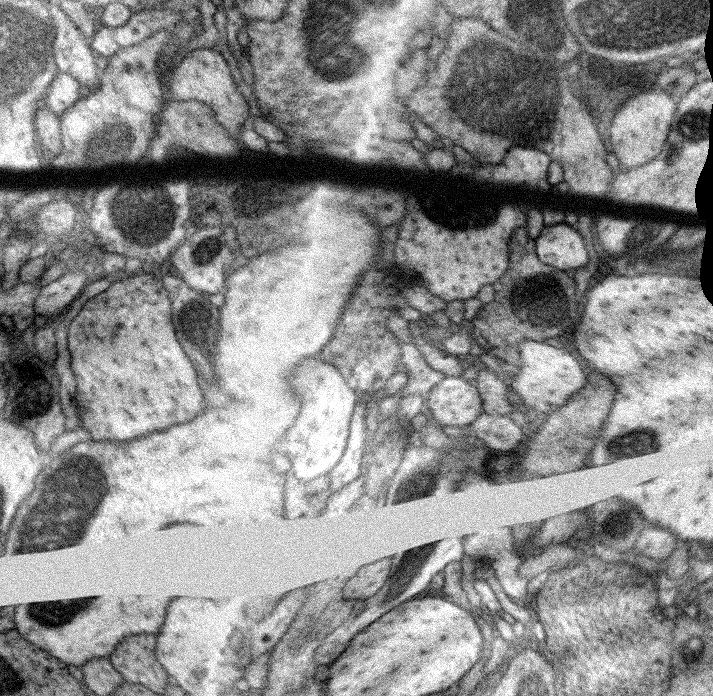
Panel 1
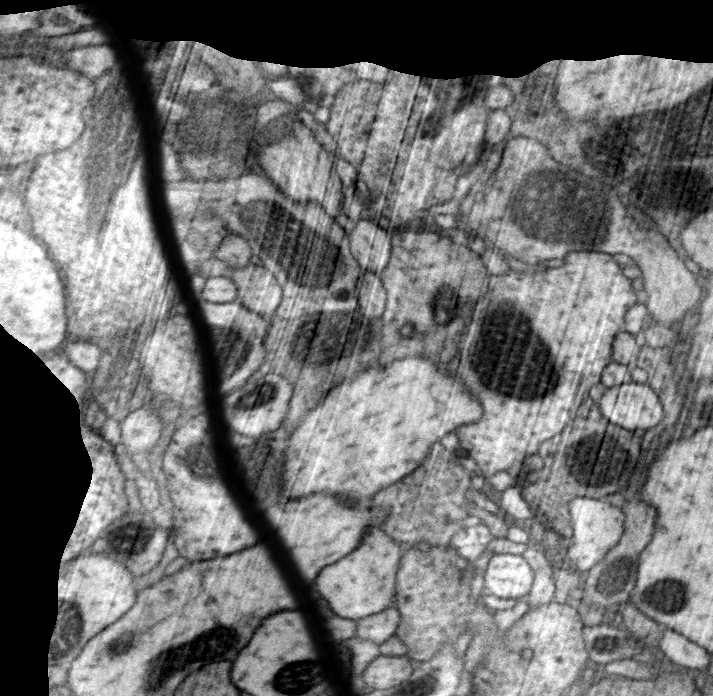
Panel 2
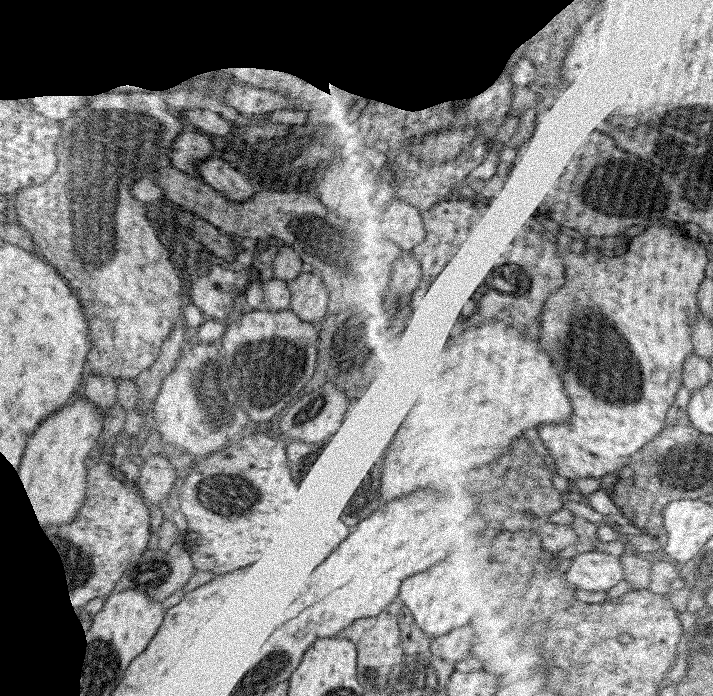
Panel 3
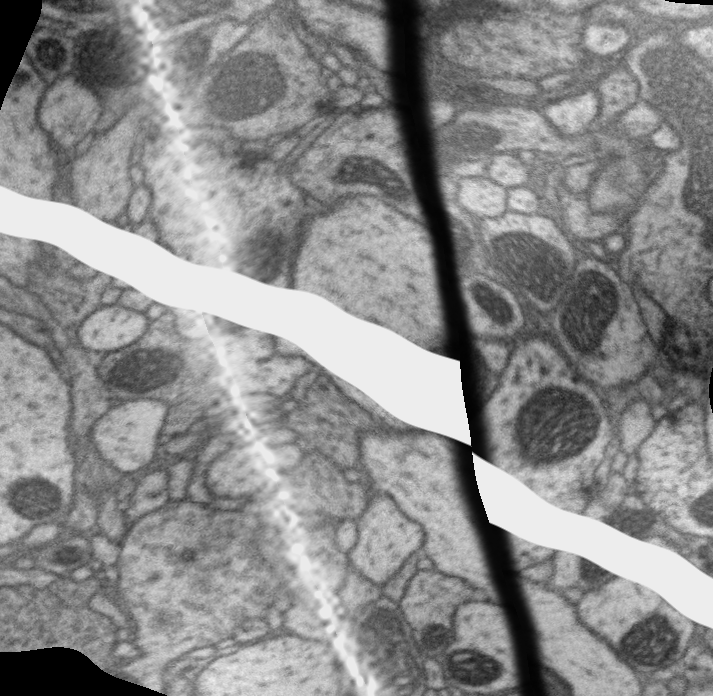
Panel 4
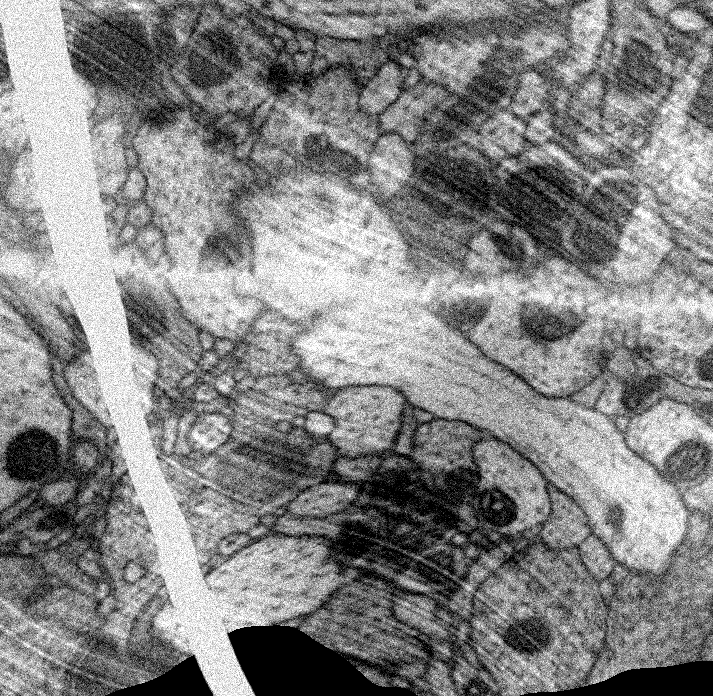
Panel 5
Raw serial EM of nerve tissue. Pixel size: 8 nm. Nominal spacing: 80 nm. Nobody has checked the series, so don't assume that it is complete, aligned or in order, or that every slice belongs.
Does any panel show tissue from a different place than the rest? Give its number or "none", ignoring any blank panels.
none

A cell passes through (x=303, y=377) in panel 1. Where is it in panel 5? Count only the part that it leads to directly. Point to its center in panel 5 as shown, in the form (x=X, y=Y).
(x=369, y=412)

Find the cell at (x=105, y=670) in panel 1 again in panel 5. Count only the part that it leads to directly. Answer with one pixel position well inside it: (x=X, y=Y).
(x=595, y=559)

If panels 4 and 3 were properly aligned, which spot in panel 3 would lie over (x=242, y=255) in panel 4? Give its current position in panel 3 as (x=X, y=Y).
(x=614, y=355)

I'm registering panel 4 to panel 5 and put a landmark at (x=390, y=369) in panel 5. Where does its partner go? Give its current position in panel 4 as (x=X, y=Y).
(x=427, y=503)

